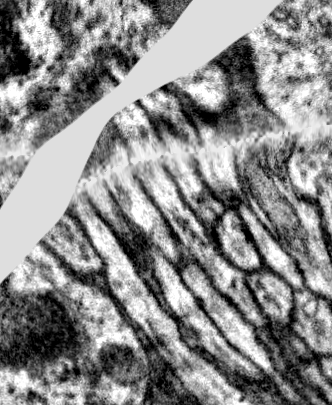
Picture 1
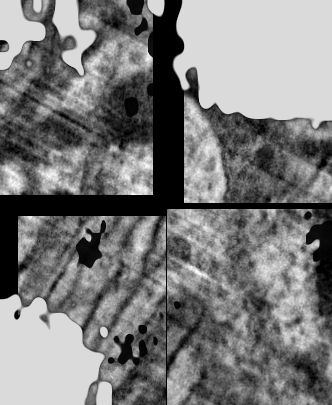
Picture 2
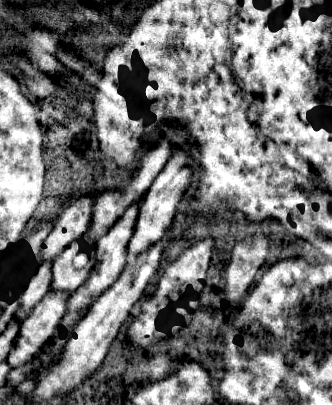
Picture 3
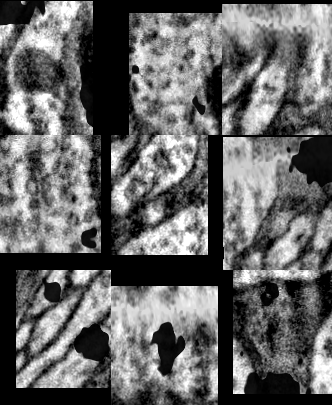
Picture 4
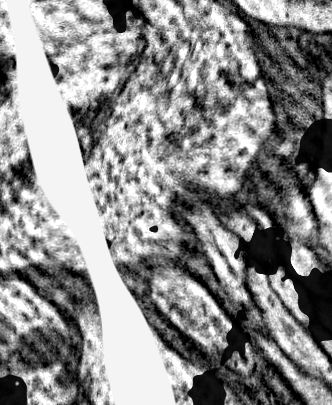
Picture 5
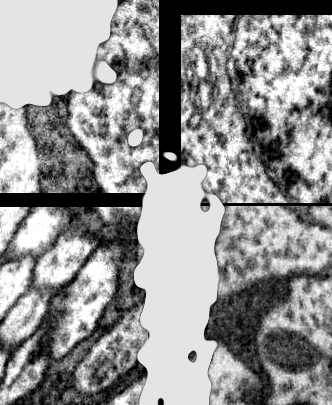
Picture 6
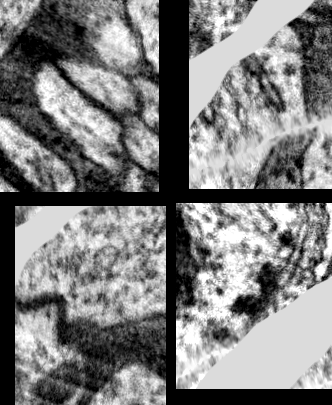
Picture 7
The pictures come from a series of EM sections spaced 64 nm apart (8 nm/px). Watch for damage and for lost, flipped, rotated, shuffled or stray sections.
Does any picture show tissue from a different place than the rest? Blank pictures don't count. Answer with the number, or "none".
none

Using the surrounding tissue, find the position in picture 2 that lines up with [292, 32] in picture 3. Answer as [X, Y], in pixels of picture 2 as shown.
[292, 241]

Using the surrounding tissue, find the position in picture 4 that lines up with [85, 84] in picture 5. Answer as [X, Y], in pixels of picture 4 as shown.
[162, 103]

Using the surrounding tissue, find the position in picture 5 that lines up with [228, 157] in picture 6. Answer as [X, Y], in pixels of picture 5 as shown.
[126, 140]

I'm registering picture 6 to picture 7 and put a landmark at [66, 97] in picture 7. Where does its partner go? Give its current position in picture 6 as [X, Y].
[76, 298]

